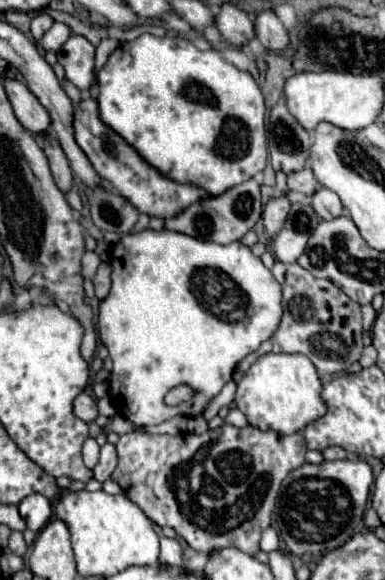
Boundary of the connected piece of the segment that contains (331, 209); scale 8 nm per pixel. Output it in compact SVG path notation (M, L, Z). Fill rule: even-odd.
M319 188L319 192L315 192L315 196L311 196L311 208L323 220L333 220L343 214L343 206L341 206L339 196L329 188Z

